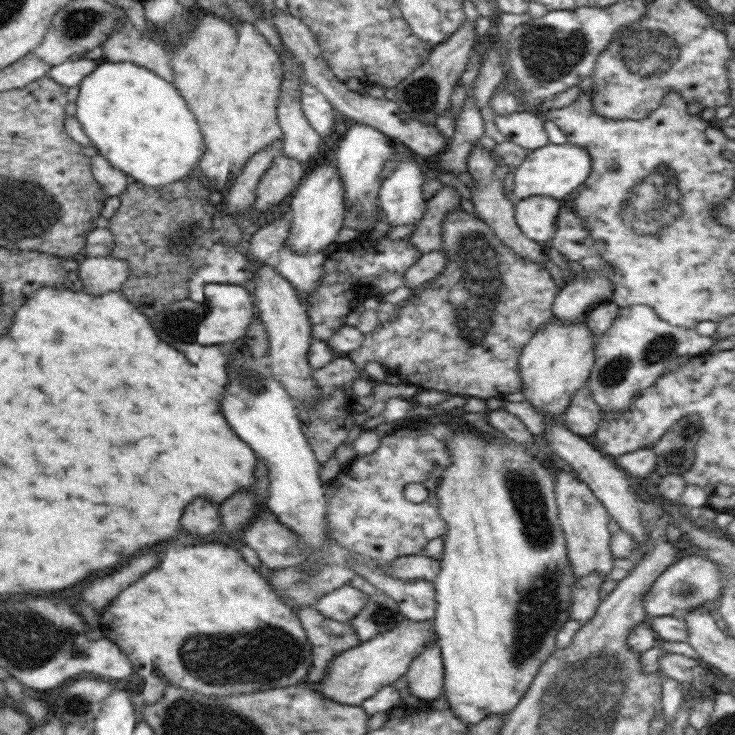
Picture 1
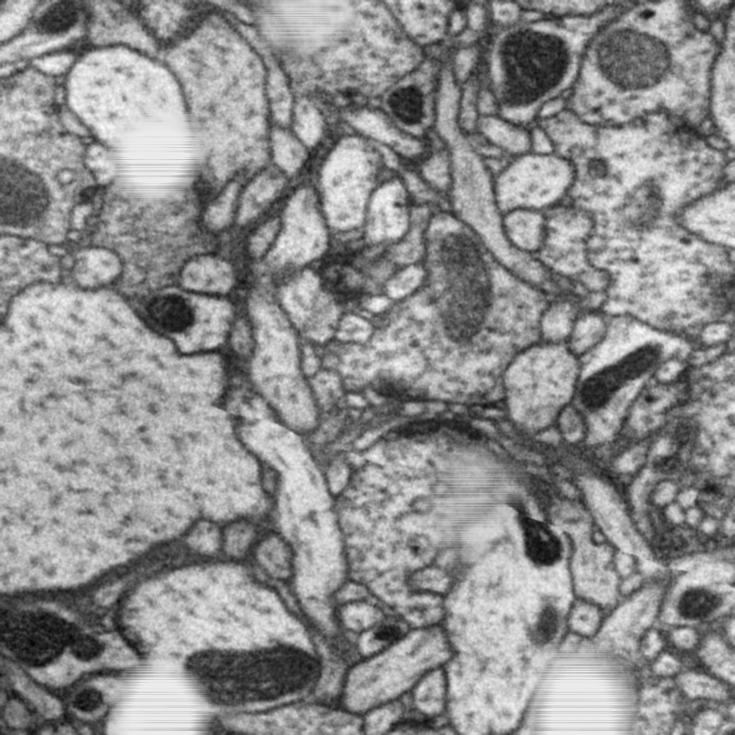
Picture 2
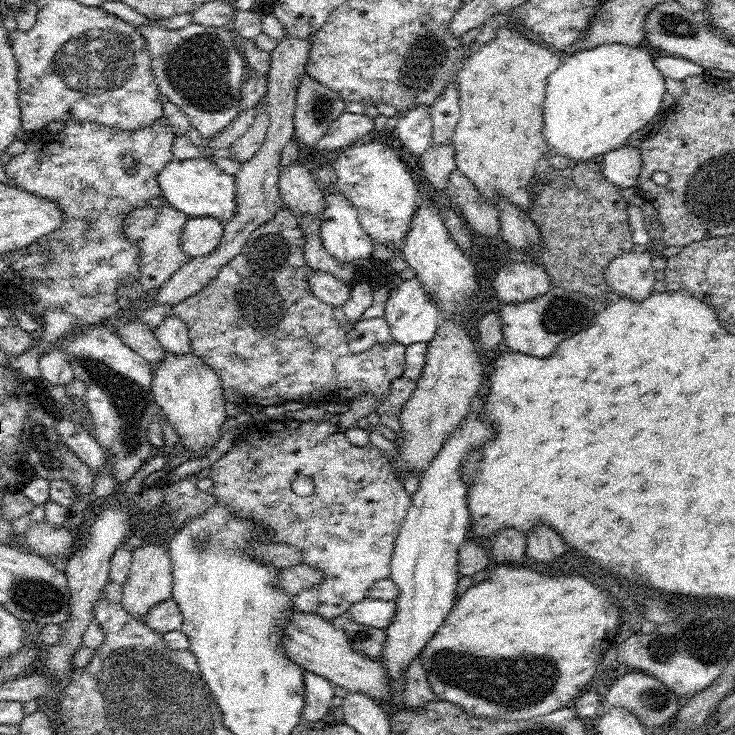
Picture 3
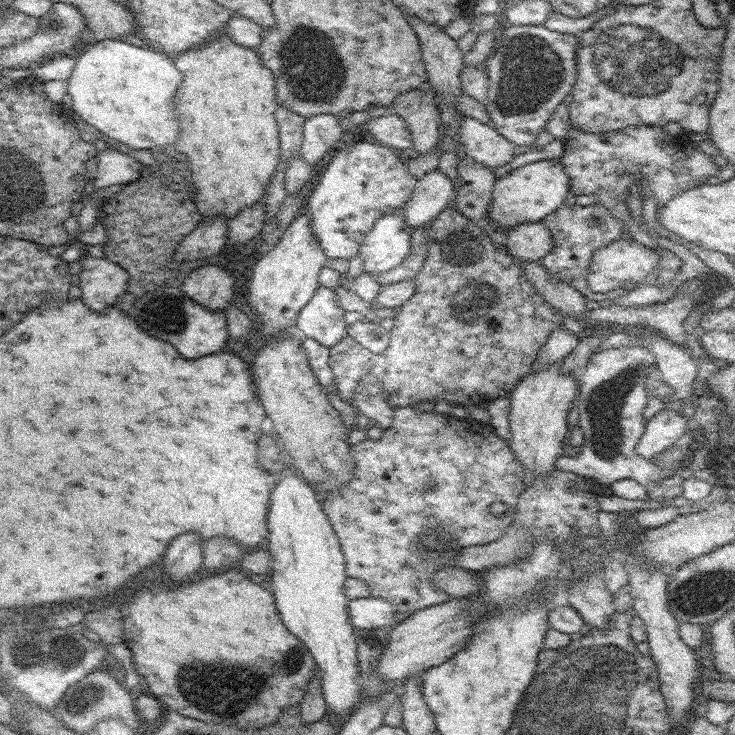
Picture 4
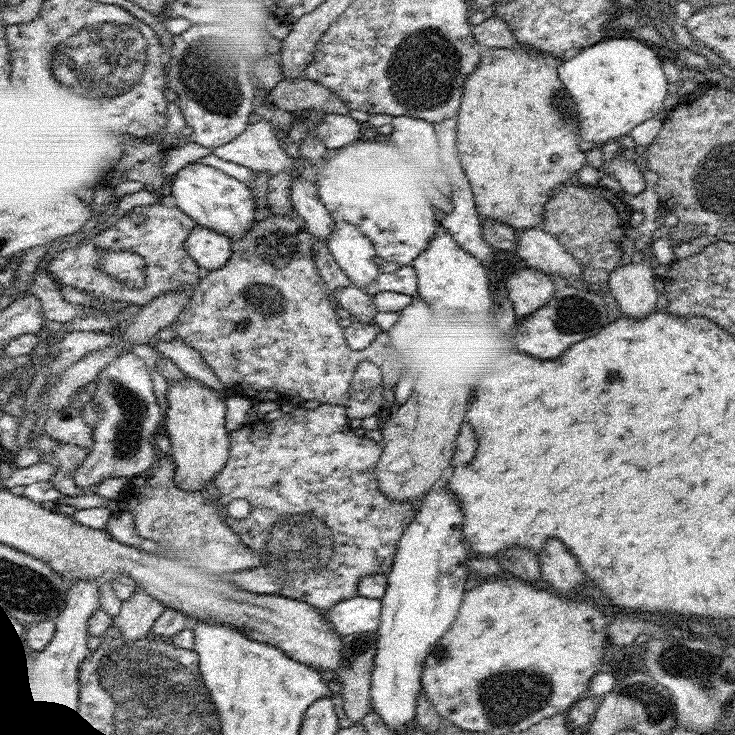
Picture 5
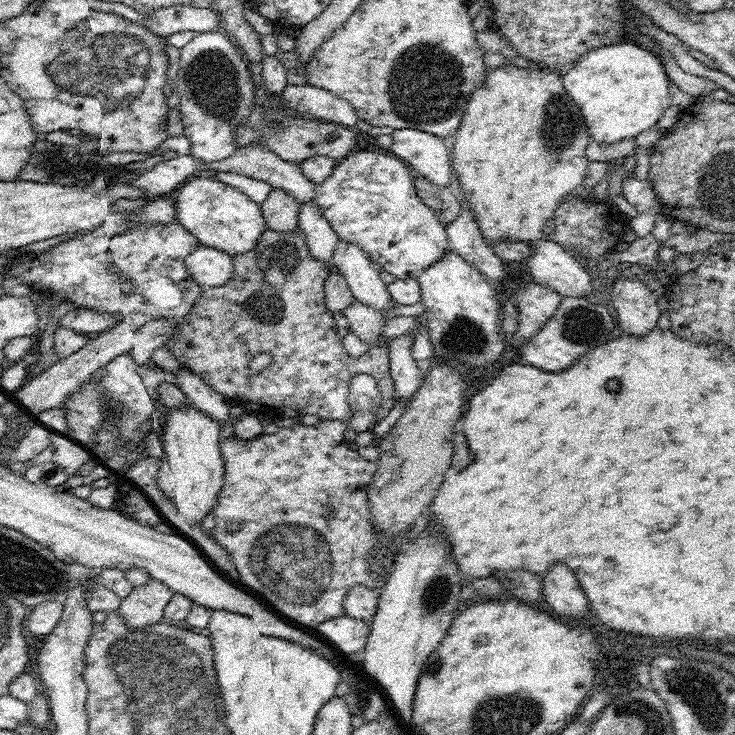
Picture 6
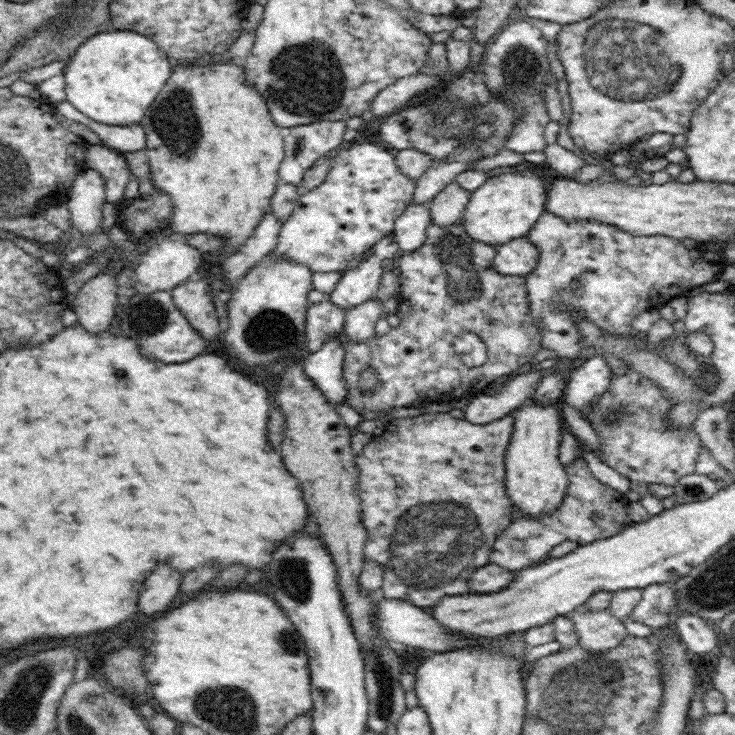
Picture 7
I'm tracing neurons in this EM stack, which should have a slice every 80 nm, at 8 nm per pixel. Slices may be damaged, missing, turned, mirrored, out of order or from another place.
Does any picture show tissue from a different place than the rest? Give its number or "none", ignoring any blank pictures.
none

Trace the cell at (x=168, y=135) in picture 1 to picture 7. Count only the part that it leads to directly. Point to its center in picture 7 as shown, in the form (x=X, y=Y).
(x=114, y=77)

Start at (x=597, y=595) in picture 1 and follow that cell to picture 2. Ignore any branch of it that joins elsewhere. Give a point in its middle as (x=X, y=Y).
(x=585, y=619)

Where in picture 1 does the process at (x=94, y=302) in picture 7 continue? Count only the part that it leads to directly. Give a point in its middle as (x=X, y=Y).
(x=98, y=275)

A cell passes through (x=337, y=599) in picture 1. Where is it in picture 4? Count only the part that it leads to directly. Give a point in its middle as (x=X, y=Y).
(x=365, y=613)

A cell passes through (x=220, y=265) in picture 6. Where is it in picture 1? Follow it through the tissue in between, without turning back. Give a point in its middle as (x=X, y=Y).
(x=537, y=217)

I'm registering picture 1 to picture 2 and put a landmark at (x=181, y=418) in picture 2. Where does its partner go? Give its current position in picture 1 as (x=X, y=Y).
(x=170, y=425)

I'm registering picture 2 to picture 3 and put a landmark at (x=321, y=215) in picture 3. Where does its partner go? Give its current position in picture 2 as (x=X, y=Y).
(x=404, y=212)

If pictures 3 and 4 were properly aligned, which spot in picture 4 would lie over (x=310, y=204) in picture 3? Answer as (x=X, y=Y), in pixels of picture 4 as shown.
(x=424, y=204)

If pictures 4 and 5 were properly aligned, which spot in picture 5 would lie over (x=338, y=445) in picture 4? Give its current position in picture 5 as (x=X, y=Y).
(x=396, y=445)

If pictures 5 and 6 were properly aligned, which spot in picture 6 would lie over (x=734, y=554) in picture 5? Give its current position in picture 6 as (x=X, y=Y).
(x=734, y=565)

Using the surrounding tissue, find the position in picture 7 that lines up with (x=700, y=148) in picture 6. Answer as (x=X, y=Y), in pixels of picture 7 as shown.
(x=35, y=138)

